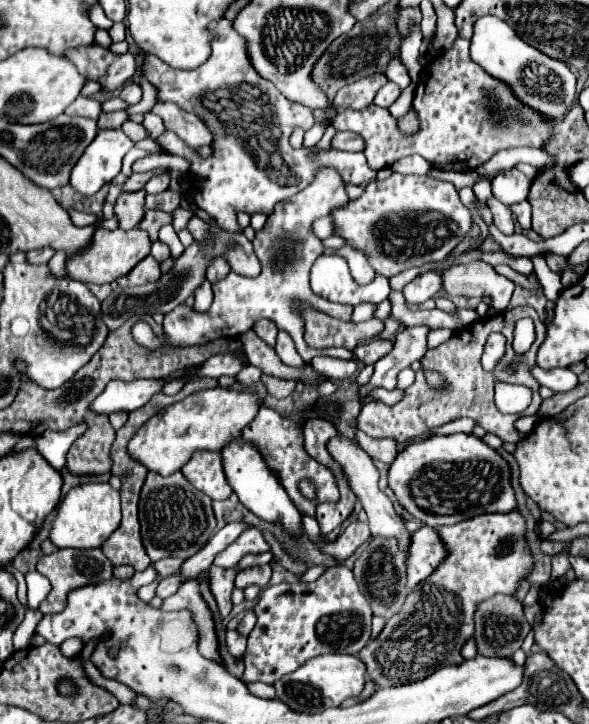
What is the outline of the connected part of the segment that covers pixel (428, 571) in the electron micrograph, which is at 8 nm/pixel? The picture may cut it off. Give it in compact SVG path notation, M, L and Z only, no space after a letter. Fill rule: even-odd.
M421 526L411 538L407 554L407 588L413 590L419 582L429 578L447 556L449 550L445 548L443 540L439 540L437 530Z

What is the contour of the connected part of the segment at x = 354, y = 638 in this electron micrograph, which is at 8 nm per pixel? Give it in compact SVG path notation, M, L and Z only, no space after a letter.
M333 566L325 570L315 582L311 584L277 584L269 586L259 594L257 606L257 626L249 634L247 640L247 650L245 650L245 672L243 680L245 682L265 682L265 684L275 684L281 676L295 672L301 668L307 660L329 654L329 652L339 652L339 654L359 654L359 650L369 642L371 638L371 608L365 596L359 592L357 582L353 578L353 572L347 566Z

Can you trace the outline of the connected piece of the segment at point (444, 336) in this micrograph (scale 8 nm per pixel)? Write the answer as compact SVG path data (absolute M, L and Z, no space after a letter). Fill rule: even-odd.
M441 328L441 330L431 330L429 332L429 348L435 348L439 344L443 344L445 340L449 340L455 332L453 330L447 330L447 328Z

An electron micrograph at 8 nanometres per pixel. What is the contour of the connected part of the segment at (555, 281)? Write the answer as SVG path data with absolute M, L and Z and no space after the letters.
M535 256L532 259L534 273L543 287L547 300L555 302L563 291L560 274L549 269L544 256Z

